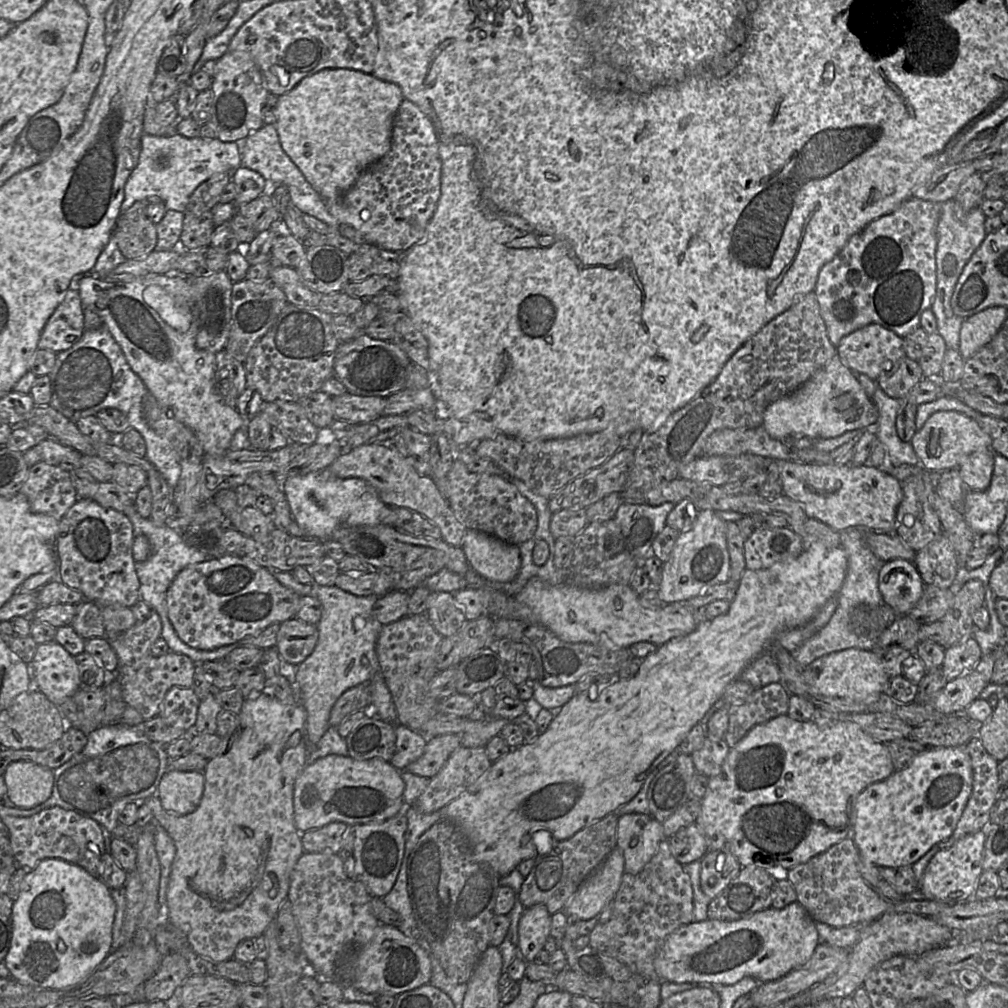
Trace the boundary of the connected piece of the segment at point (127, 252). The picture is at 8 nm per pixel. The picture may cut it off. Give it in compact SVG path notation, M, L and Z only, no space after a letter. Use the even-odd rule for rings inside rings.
M145 201L135 202L121 213L113 230L113 237L127 260L142 259L155 250L156 225L146 213Z

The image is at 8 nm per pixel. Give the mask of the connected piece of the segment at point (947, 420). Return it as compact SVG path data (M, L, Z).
M938 411L933 413L923 427L915 432L910 443L919 458L919 463L926 470L942 472L957 469L973 452L990 448L991 438L974 419L955 411Z

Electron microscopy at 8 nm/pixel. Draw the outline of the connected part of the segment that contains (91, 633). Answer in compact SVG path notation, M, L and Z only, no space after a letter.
M91 600L76 604L76 614L70 626L83 639L105 637L102 607Z

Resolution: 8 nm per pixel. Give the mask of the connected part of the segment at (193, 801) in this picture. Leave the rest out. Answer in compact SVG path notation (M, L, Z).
M168 770L161 778L156 796L167 812L185 815L198 807L203 791L202 771Z

